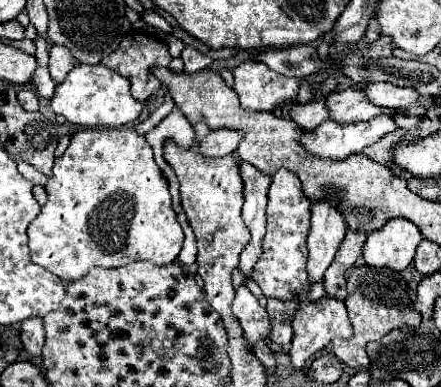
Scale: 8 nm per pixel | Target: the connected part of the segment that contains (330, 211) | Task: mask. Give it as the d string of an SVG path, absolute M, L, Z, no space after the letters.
M327 195L311 205L311 231L307 239L309 283L323 279L325 269L331 265L341 241L347 235L347 225L343 225L343 217L335 209L335 203L335 195Z

